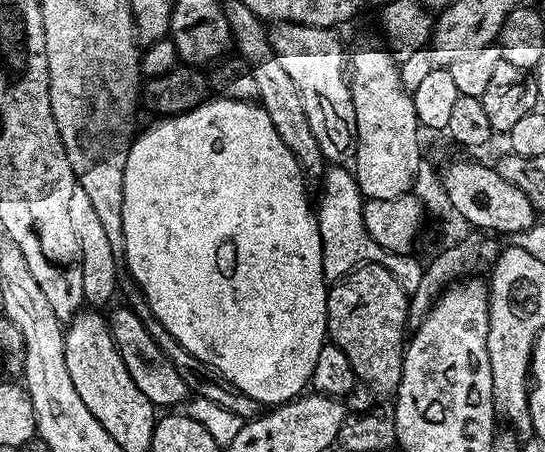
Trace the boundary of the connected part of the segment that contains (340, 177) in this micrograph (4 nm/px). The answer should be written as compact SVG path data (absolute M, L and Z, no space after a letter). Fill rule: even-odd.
M340 163L327 166L321 176L322 193L320 205L316 209L319 223L319 237L322 239L322 269L325 281L335 283L340 281L346 274L351 273L358 266L364 264L376 264L386 267L394 279L404 288L405 293L411 295L418 291L422 283L424 265L412 253L395 253L386 251L374 242L369 231L366 229L364 217L364 202L360 188L357 185L355 174Z

